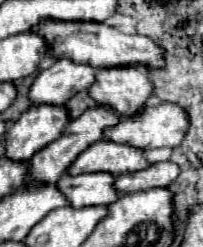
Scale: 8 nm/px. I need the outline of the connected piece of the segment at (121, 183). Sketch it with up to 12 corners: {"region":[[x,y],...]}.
{"region":[[165,161],[135,173],[119,175],[117,191],[169,187],[181,169]]}

